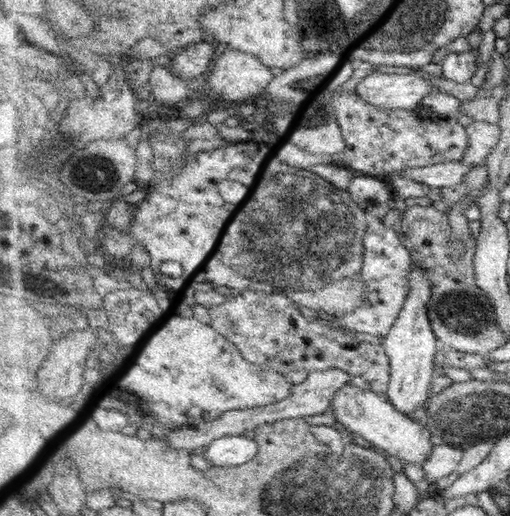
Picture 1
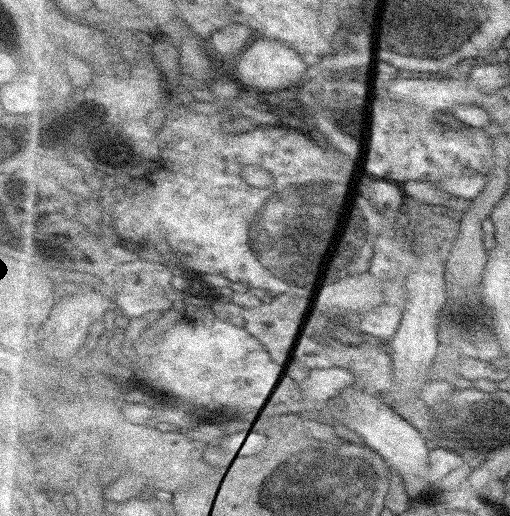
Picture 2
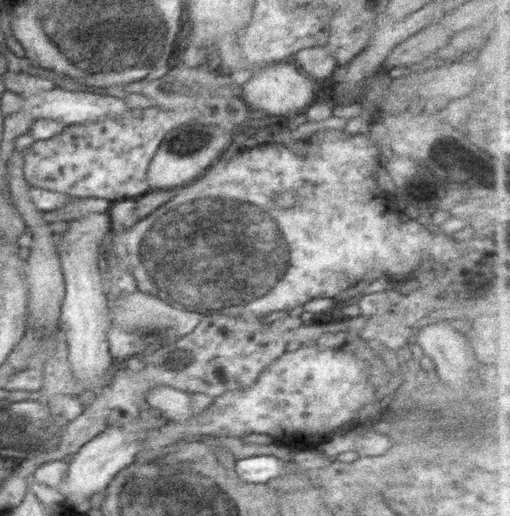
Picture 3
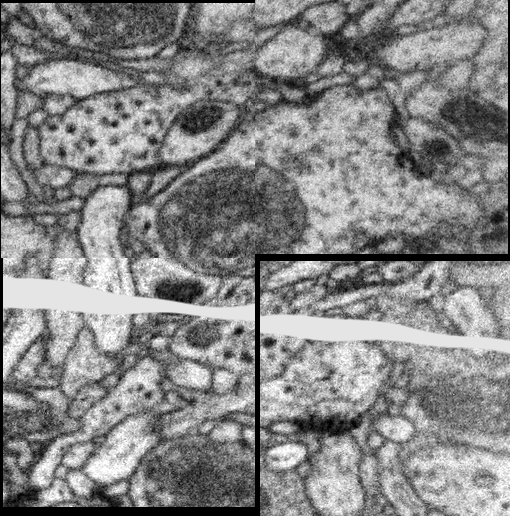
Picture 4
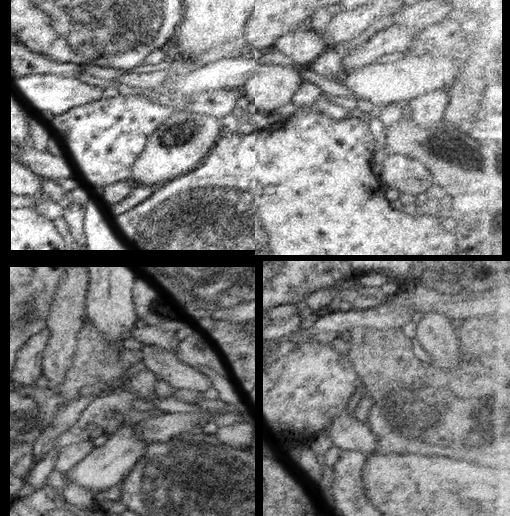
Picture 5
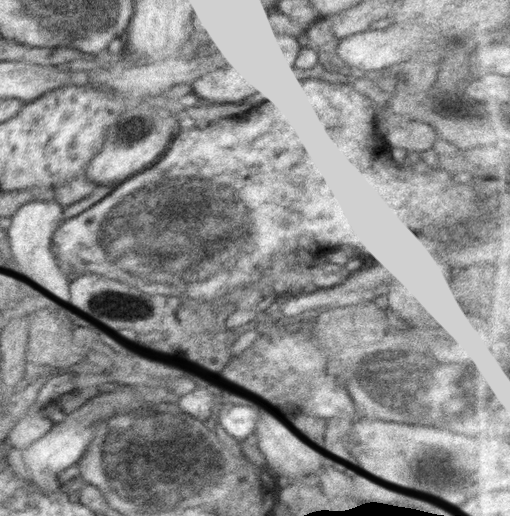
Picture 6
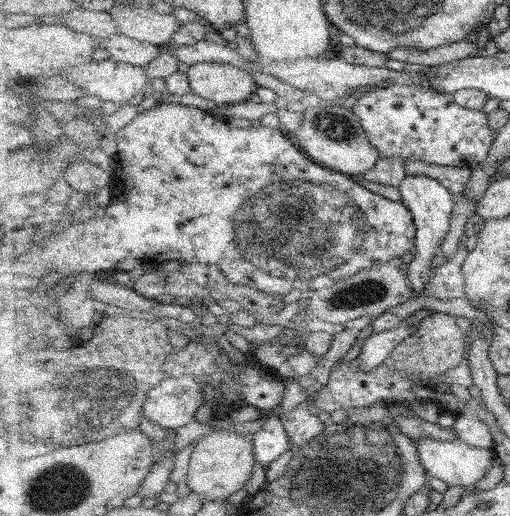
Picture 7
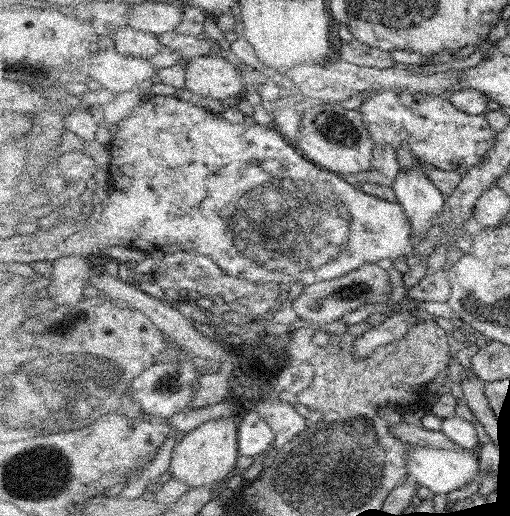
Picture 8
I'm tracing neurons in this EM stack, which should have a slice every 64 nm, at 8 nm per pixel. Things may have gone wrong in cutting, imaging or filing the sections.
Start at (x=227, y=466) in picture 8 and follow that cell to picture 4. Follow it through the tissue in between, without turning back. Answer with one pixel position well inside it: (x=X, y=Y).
(x=335, y=487)

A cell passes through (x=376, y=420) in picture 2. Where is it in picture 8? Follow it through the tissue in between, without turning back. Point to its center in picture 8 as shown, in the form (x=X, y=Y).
(x=441, y=471)

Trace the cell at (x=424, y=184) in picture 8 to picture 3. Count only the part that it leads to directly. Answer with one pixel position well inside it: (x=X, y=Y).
(x=86, y=316)

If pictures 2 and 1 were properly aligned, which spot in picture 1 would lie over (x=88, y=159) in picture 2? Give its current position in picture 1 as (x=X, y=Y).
(x=67, y=186)

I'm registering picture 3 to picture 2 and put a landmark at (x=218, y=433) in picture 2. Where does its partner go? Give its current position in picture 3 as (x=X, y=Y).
(x=296, y=459)

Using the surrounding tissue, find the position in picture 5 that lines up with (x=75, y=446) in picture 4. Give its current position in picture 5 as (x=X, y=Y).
(x=70, y=450)

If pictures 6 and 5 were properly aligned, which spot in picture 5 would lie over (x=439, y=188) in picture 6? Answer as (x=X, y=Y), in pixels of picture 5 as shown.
(x=424, y=235)

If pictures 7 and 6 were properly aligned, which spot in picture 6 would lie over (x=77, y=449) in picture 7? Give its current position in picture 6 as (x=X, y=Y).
(x=417, y=430)

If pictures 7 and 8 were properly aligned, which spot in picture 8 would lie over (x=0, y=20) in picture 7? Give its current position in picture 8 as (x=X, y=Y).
(x=0, y=4)

